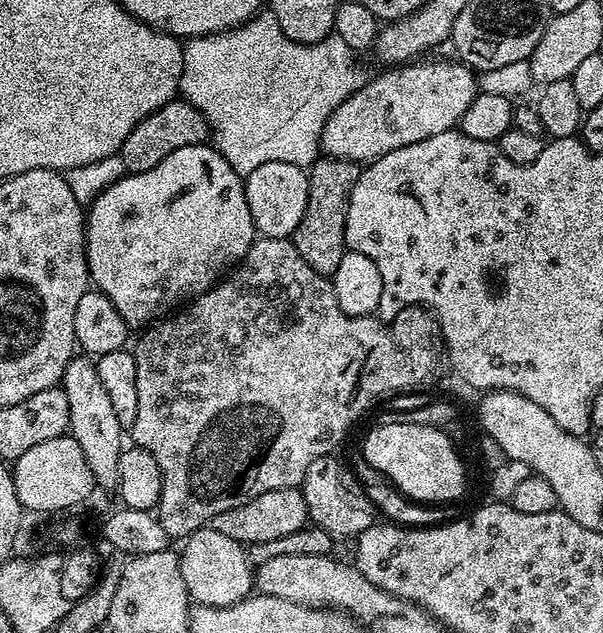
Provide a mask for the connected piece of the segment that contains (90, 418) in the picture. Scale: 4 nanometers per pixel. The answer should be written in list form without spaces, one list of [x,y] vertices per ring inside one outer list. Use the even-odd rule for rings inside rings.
[[[83,354],[72,356],[63,375],[61,387],[65,398],[69,398],[69,434],[75,439],[77,446],[81,446],[81,454],[85,454],[85,462],[95,475],[96,485],[100,489],[118,489],[117,462],[121,462],[125,447],[125,429],[121,422],[117,422],[113,401],[109,399],[109,390],[105,390],[105,382],[101,382],[95,360]]]

